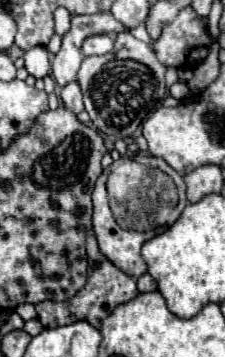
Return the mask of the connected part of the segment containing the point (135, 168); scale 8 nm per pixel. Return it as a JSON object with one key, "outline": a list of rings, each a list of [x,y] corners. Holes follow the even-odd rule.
{"outline":[[[128,161],[130,165],[130,187],[122,185],[122,191],[114,187],[120,185],[112,185],[112,189],[108,191],[108,177],[110,171],[102,173],[96,181],[94,193],[92,193],[92,203],[94,203],[94,215],[92,215],[92,225],[94,225],[94,233],[100,245],[100,251],[126,275],[138,279],[140,275],[146,273],[146,263],[140,257],[140,247],[164,233],[168,227],[172,227],[178,217],[182,215],[184,207],[188,205],[186,199],[186,189],[184,189],[184,179],[182,175],[178,175],[174,171],[174,177],[158,167],[146,167],[134,161]],[[106,199],[108,199],[108,207],[106,207]]]}

